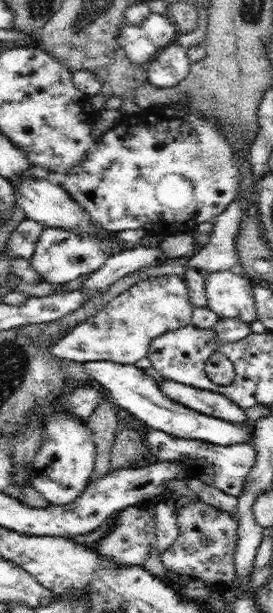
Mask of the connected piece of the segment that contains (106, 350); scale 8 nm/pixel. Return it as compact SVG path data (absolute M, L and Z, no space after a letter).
M159 275L140 280L108 302L95 316L53 342L50 346L51 354L76 363L111 361L135 364L137 360L147 357L151 340L165 332L191 325L194 308L184 282L184 277L177 275Z

